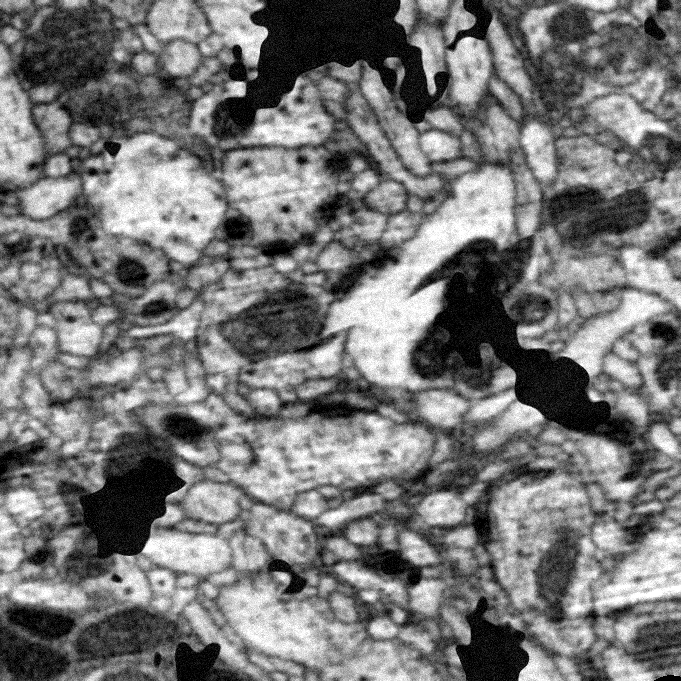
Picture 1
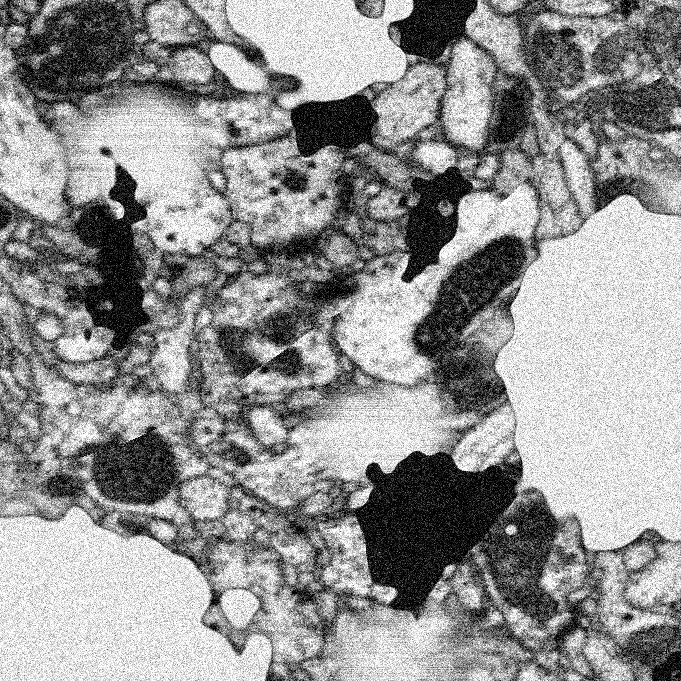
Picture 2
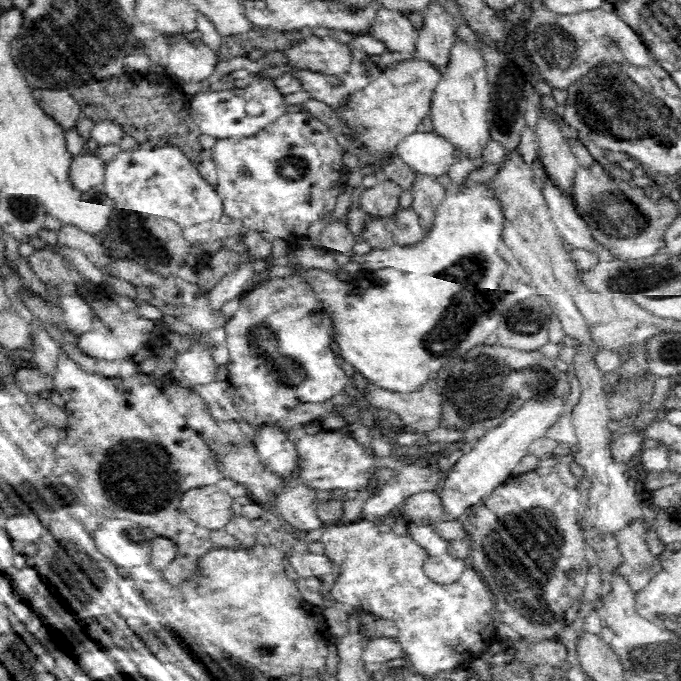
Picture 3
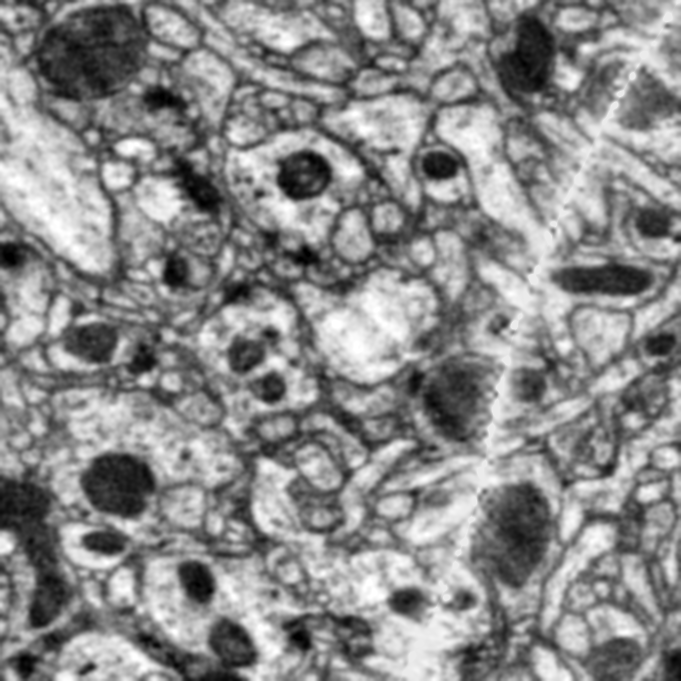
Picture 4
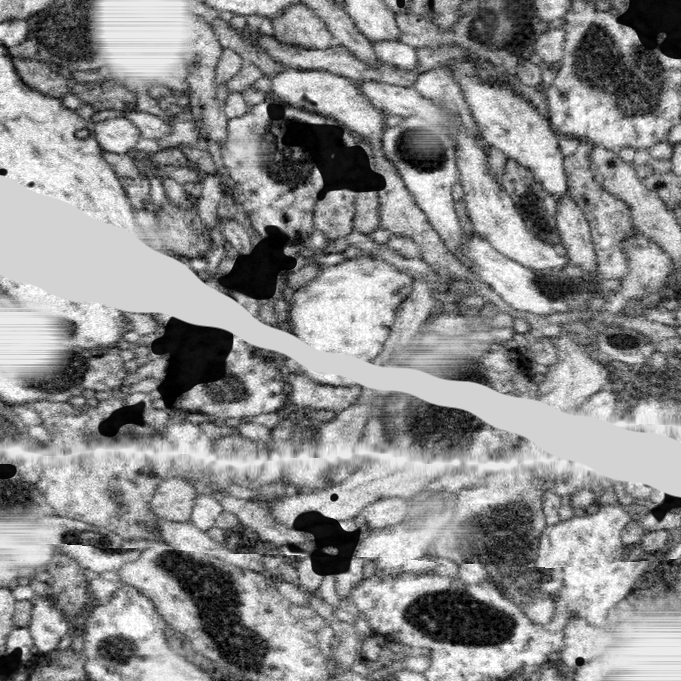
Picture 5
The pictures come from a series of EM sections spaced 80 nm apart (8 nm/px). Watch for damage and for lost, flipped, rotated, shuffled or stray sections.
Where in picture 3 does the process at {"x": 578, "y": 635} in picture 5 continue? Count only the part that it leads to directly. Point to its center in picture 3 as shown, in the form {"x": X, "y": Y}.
{"x": 596, "y": 657}

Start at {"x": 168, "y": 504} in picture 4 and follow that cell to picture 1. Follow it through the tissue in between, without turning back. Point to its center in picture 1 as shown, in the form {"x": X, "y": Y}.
{"x": 213, "y": 503}

